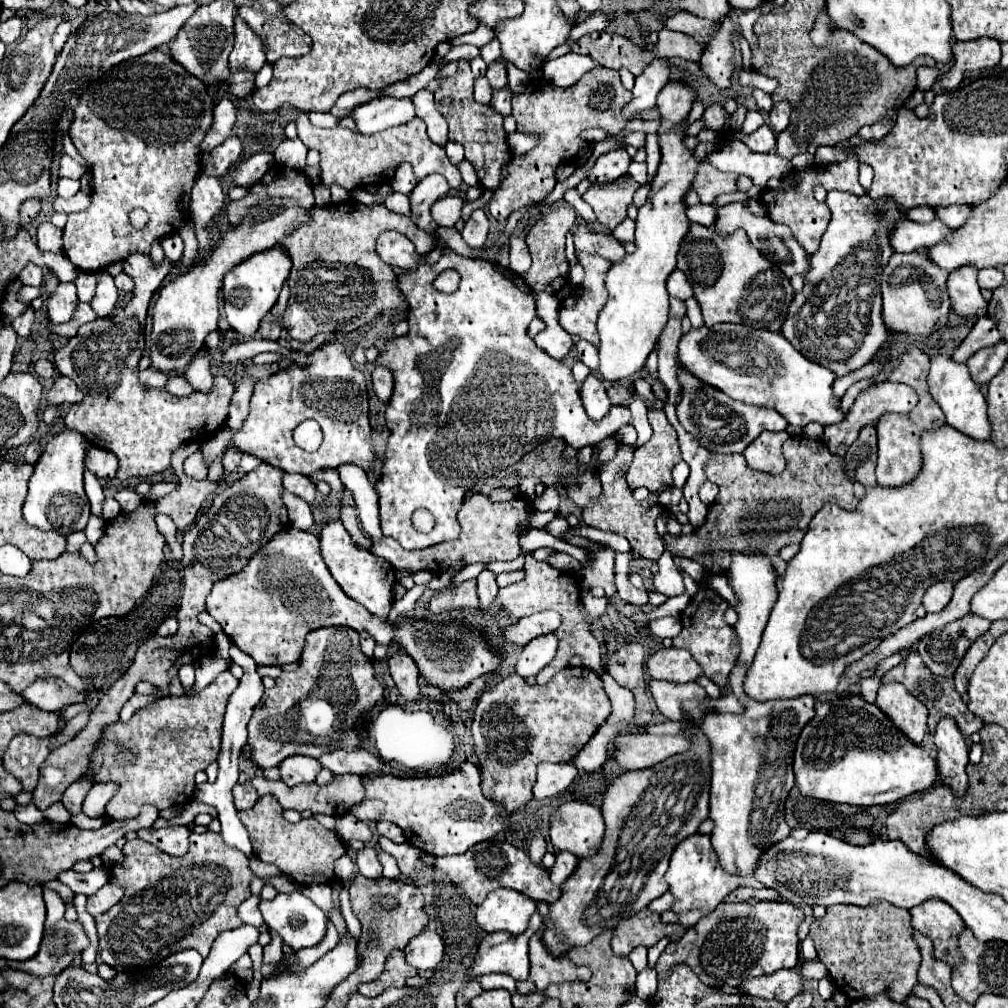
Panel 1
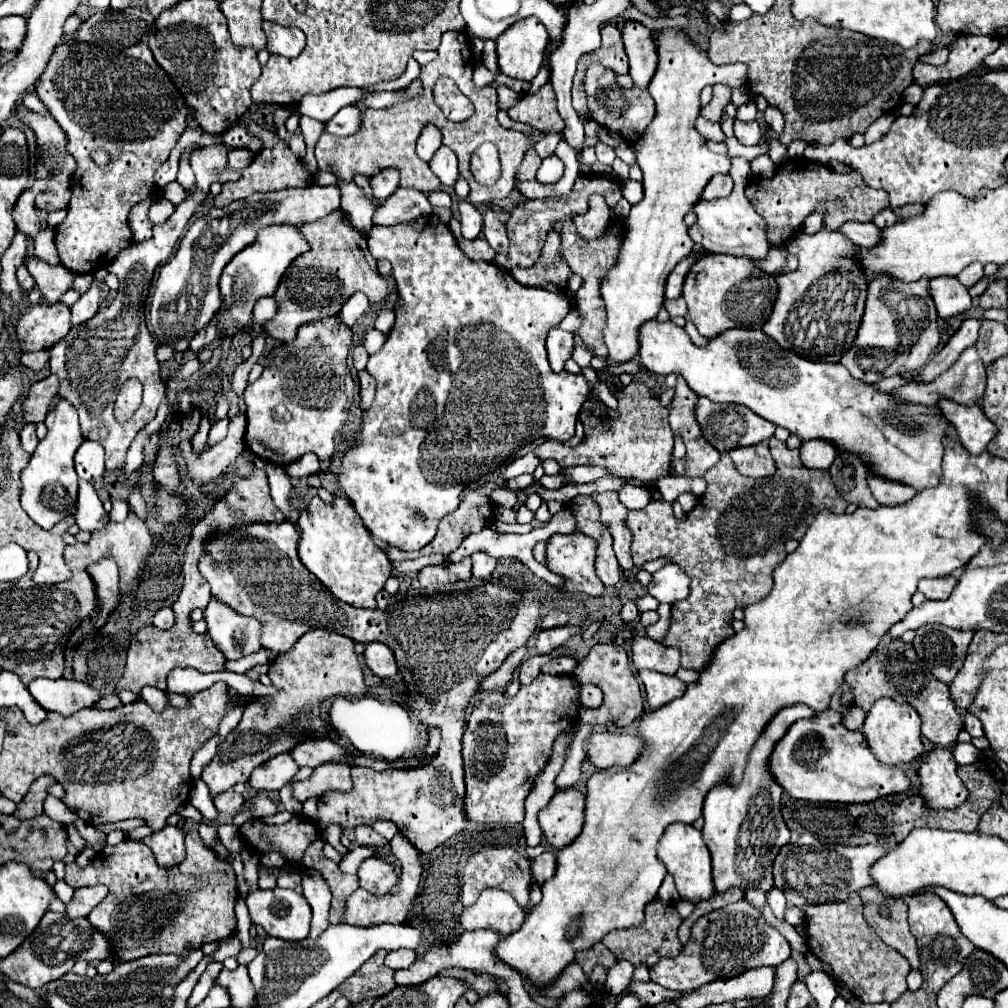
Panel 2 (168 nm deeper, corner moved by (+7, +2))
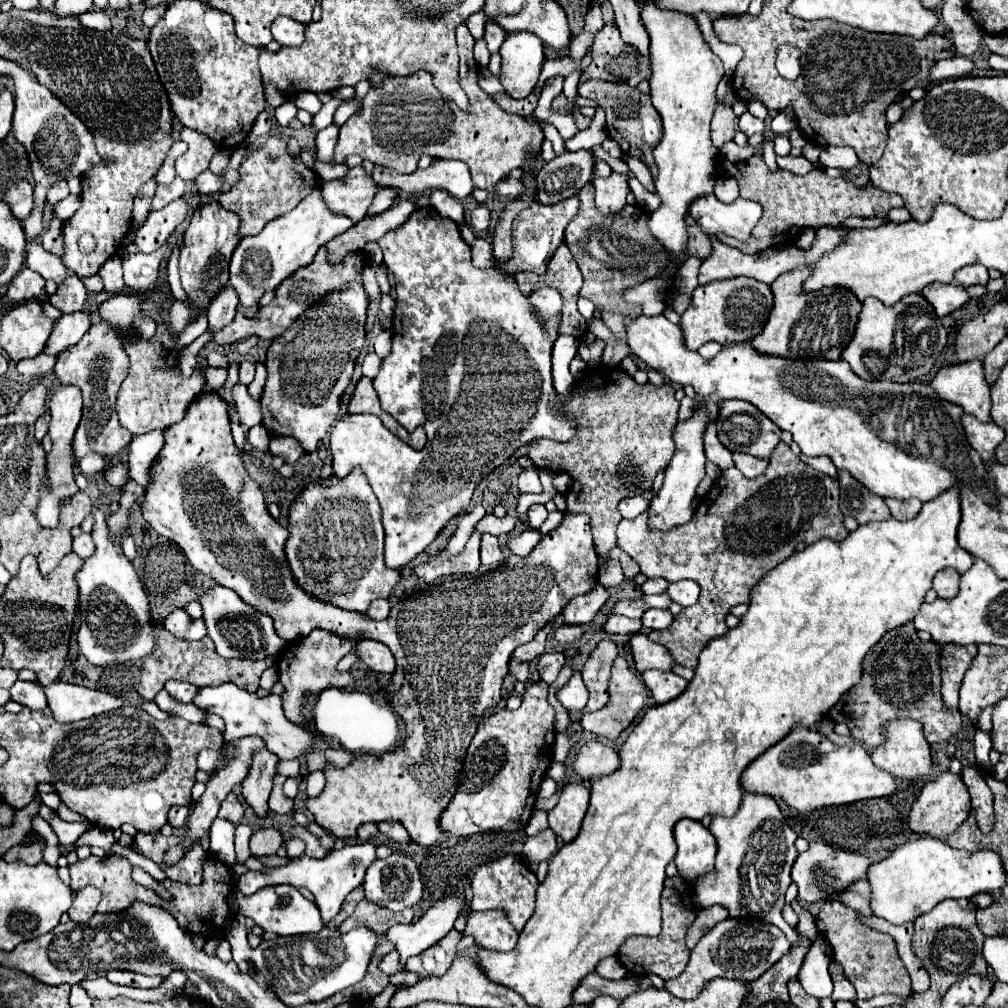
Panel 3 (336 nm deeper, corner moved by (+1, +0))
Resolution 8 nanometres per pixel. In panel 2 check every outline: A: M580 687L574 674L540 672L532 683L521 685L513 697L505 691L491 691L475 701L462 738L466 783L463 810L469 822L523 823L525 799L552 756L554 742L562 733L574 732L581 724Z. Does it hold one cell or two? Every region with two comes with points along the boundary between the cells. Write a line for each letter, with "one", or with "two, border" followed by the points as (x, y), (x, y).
A: one

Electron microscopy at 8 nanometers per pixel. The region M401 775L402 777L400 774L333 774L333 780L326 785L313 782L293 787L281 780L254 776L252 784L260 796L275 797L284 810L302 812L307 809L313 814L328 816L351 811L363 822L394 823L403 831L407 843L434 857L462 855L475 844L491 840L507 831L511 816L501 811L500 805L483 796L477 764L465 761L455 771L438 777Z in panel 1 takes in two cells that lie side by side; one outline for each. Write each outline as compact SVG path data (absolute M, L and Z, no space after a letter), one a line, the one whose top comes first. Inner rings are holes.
M465 761L455 771L438 777L401 775L362 776L365 798L351 807L351 813L363 822L394 823L403 831L407 843L434 857L462 855L475 844L507 831L511 816L483 796L477 764Z
M355 773L333 774L333 780L326 785L308 783L287 786L281 780L265 779L262 776L254 776L252 779L253 788L260 796L273 796L284 810L295 810L298 812L306 809L313 814L324 814L328 816L343 815L351 810L351 807L358 805L365 798L365 788L362 783L362 776Z

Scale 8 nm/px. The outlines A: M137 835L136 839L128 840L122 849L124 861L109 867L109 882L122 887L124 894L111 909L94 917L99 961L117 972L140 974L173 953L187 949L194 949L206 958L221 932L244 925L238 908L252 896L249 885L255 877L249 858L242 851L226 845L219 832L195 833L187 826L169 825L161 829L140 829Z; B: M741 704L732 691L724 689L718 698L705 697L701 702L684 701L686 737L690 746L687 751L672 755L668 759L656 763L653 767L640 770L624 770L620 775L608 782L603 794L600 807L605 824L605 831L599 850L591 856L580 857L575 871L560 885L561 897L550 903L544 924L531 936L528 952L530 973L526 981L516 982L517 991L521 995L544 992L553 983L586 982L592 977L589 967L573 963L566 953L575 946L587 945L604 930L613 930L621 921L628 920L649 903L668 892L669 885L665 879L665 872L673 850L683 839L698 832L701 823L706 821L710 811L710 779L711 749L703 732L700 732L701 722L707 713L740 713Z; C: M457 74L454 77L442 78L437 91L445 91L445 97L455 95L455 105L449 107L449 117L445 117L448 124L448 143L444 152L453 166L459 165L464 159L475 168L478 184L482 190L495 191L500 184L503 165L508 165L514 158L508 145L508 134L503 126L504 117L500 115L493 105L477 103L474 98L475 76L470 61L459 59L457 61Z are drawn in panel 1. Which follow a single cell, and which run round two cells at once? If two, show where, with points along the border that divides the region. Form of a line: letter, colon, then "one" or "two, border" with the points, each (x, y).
A: two, border (192, 832), (189, 835), (188, 849), (180, 856), (171, 856), (137, 836)
B: two, border (543, 925), (540, 935), (541, 942), (554, 956), (565, 956)
C: two, border (448, 140), (452, 139), (461, 145), (464, 158)

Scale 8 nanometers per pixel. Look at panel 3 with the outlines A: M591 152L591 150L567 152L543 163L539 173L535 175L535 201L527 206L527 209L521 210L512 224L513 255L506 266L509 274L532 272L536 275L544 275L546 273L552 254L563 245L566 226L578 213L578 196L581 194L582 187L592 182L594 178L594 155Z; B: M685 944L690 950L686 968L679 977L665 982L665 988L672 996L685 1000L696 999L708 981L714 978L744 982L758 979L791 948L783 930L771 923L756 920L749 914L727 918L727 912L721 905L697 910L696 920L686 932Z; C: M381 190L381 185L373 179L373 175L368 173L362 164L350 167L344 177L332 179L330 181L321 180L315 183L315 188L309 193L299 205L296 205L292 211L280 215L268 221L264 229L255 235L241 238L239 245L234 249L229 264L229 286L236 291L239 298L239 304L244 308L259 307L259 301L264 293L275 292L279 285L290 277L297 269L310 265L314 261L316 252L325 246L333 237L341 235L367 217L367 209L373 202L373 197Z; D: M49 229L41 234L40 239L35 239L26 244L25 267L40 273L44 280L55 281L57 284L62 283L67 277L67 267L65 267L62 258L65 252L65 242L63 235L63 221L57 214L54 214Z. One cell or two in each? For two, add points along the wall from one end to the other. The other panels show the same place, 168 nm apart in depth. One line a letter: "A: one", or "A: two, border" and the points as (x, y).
A: two, border (577, 196), (569, 196), (553, 204), (543, 204), (538, 200), (535, 201)
B: two, border (726, 918), (714, 924), (691, 950)
C: two, border (323, 182), (320, 185), (320, 195), (324, 203), (333, 212), (342, 213), (354, 224)
D: two, border (40, 239), (41, 244), (47, 250), (61, 258)

